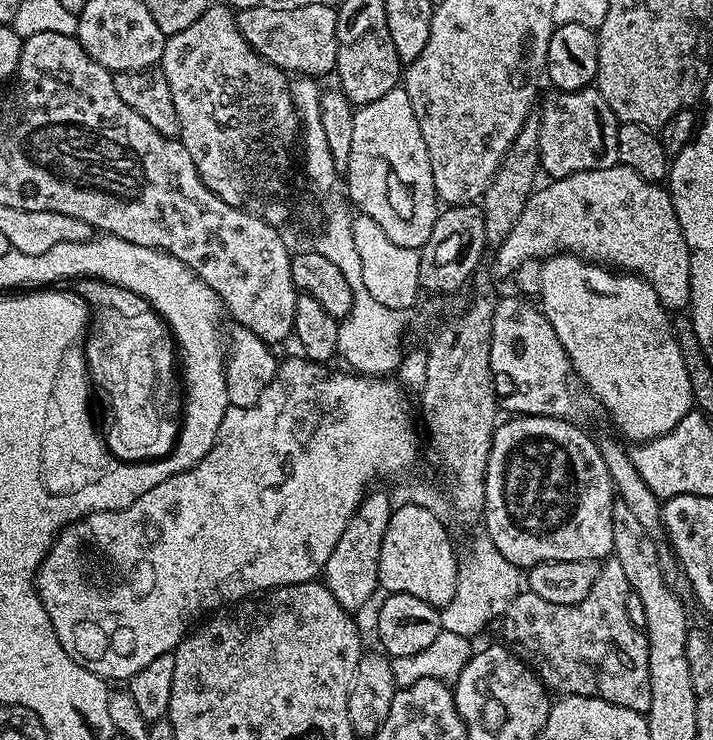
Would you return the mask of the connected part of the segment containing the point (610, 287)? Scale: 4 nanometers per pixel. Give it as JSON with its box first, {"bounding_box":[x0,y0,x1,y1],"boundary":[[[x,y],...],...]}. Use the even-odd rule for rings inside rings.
{"bounding_box":[538,254,694,442],"boundary":[[[557,254],[549,256],[540,265],[540,295],[538,297],[539,307],[544,313],[544,317],[554,326],[554,334],[558,334],[558,342],[566,350],[569,360],[572,362],[572,371],[575,379],[580,380],[586,387],[592,391],[592,396],[612,415],[614,423],[620,427],[619,435],[621,437],[629,436],[632,442],[643,442],[652,440],[656,436],[666,434],[686,418],[686,414],[693,411],[694,401],[690,378],[687,377],[686,366],[683,365],[682,354],[679,350],[679,342],[672,331],[672,322],[669,313],[663,304],[660,303],[658,294],[640,276],[629,274],[623,270],[613,270],[608,266],[601,266],[599,263],[591,260],[581,260],[578,256],[569,256],[567,254]]]}

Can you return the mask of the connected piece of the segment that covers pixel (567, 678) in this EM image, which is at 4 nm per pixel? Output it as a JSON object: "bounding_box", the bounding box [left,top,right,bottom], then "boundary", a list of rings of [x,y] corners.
{"bounding_box":[502,558,650,712],"boundary":[[[608,558],[600,564],[600,576],[582,602],[562,606],[538,598],[538,594],[524,590],[514,598],[502,617],[504,636],[513,652],[535,672],[545,688],[560,696],[597,696],[614,706],[643,712],[650,710],[650,654],[648,638],[630,622],[626,614],[626,598],[630,589],[622,562]]]}

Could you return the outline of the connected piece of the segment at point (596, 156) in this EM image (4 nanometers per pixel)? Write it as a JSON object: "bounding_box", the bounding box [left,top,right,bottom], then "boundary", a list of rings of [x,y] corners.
{"bounding_box":[538,87,620,180],"boundary":[[[595,87],[579,88],[577,92],[549,91],[549,96],[543,100],[538,108],[540,122],[540,167],[543,175],[548,175],[552,180],[561,180],[570,174],[578,174],[586,170],[606,170],[620,163],[618,154],[618,123],[615,114],[606,106],[602,94]]]}

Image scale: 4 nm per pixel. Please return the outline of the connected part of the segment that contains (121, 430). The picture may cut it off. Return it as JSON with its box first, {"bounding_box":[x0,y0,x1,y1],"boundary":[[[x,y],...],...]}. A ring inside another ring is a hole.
{"bounding_box":[78,276,182,463],"boundary":[[[108,276],[98,280],[86,280],[78,290],[94,304],[98,318],[92,320],[92,340],[88,350],[91,363],[92,389],[98,394],[98,410],[106,444],[112,444],[114,452],[124,458],[136,458],[141,463],[163,459],[175,447],[179,435],[182,384],[178,371],[178,350],[168,324],[149,306],[143,306],[135,288],[128,288]]]}

